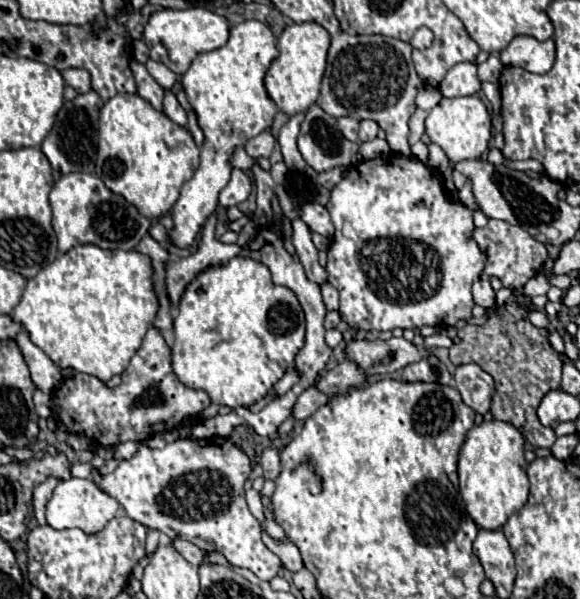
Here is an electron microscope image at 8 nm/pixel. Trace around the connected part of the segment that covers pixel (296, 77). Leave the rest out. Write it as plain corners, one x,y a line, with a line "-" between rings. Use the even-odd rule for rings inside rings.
315,22
291,24
279,36
277,40
279,56
271,62
265,74
265,90
283,114
295,116
299,112
305,112
311,104
315,104
315,100
319,98
321,78
325,72
327,48
329,48
329,32

